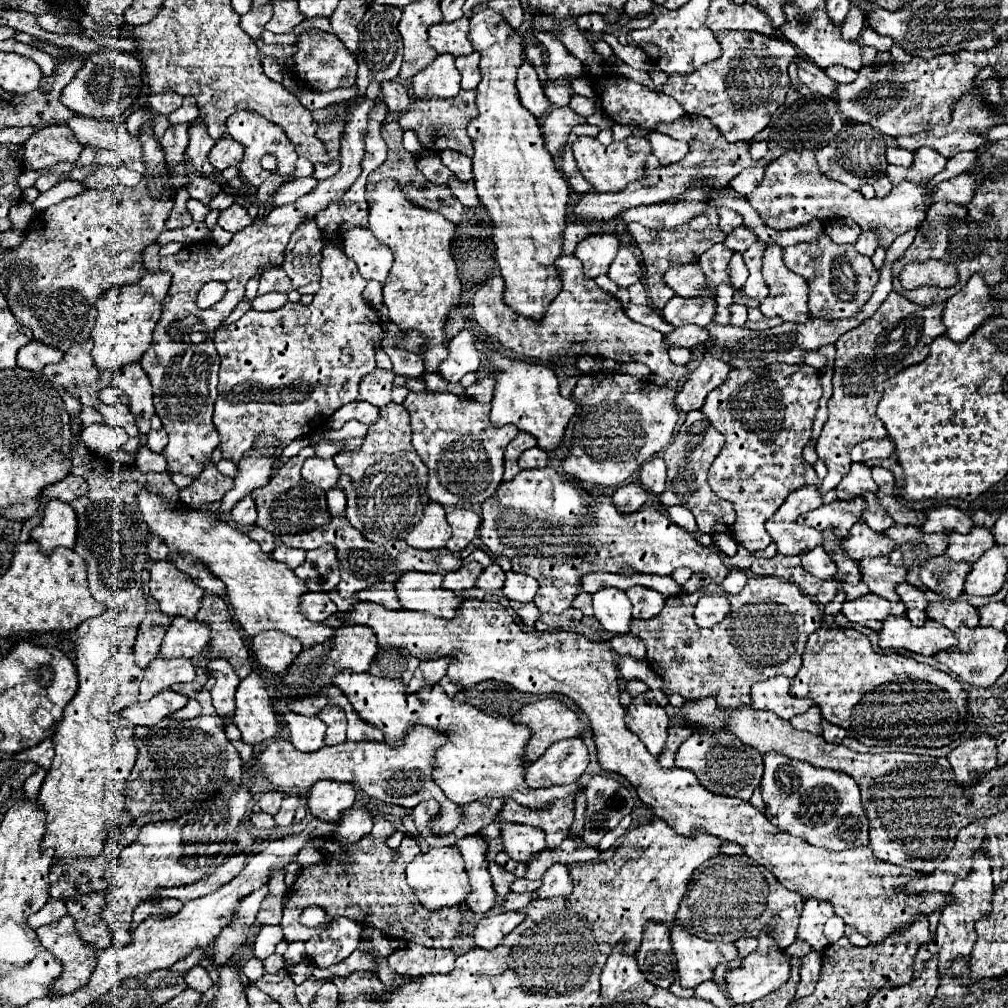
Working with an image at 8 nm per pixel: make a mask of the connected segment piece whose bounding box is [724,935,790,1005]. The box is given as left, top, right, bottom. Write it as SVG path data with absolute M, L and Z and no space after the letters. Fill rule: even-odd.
M760 935L758 937L758 947L748 957L742 959L740 967L732 969L724 975L728 999L732 1001L732 1005L754 1003L756 999L762 999L764 995L782 987L788 981L788 975L790 975L790 957L786 957L784 951L780 951L776 945L766 949L766 935Z

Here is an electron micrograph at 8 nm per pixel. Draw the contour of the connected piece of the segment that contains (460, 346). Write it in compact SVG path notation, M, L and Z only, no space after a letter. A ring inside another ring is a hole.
M460 331L456 337L452 337L448 343L448 351L450 351L448 357L438 367L438 373L446 381L456 383L462 379L462 375L470 371L478 371L480 357L474 345L474 337L468 331Z

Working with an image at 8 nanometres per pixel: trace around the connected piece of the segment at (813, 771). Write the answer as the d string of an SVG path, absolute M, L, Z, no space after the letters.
M772 751L764 755L764 777L760 787L766 803L766 817L786 833L828 851L866 847L870 843L868 817L862 807L860 789L850 775L834 769L820 769Z

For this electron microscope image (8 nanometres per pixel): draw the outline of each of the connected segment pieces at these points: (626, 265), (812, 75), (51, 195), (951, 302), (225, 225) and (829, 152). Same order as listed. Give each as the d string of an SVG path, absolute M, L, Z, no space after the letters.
M620 245L620 251L616 255L616 259L612 261L610 265L610 271L608 271L608 277L618 285L618 287L630 287L634 285L638 279L640 279L640 263L636 259L636 255Z
M796 57L794 61L798 63L798 75L804 85L808 85L812 91L816 91L828 99L836 95L836 83L828 81L828 75L824 71L820 71L814 63L804 61L800 57Z
M62 179L58 181L52 189L48 189L46 193L40 193L40 197L34 201L34 209L40 213L44 209L48 209L50 205L56 205L60 203L62 199L68 199L68 197L74 197L76 193L84 191L84 187L78 183L78 181L70 181L70 179Z
M976 273L966 287L962 287L944 305L942 321L946 325L946 335L958 343L964 341L984 319L1000 313L1000 303L980 273Z
M234 203L234 205L228 207L226 211L222 211L222 213L220 213L220 219L218 219L218 225L220 225L222 229L230 231L230 233L236 233L236 231L240 231L240 229L252 225L252 223L254 223L254 219L252 219L252 217L248 215L248 211L246 211L242 205L238 205L238 203Z
M846 125L834 141L830 141L824 149L816 151L816 161L820 165L820 171L824 171L830 179L858 191L866 183L876 183L876 179L886 173L886 139L870 125Z

